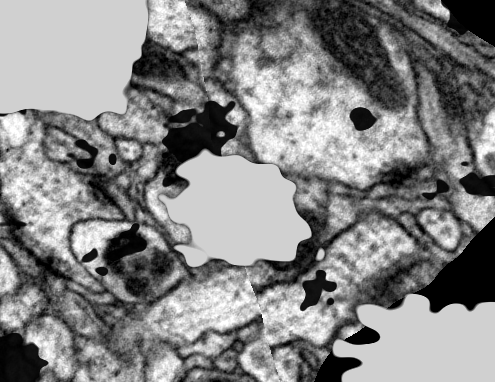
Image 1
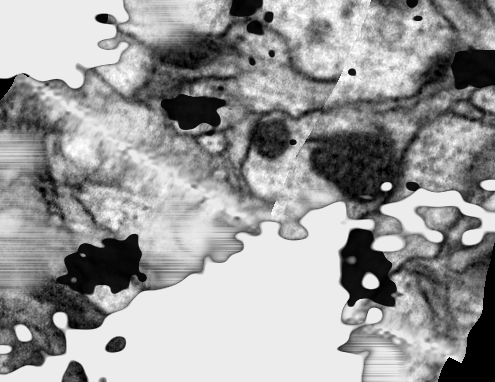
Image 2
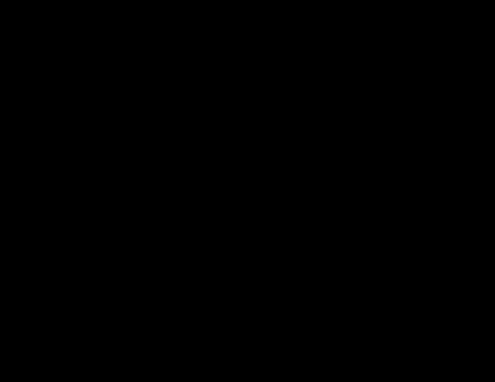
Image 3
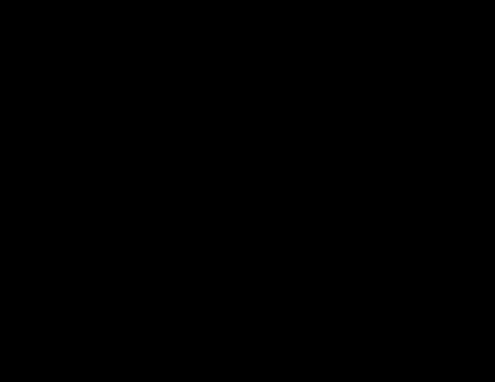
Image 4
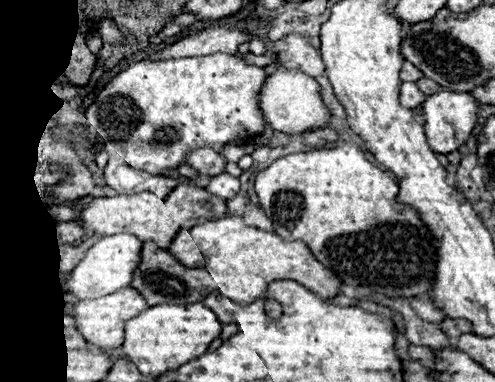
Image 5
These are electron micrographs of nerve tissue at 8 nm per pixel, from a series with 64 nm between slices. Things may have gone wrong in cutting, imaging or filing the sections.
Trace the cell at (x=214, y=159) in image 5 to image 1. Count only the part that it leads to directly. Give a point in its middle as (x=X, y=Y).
(x=60, y=147)

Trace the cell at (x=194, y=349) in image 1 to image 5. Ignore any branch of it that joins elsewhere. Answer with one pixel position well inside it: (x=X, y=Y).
(x=411, y=96)

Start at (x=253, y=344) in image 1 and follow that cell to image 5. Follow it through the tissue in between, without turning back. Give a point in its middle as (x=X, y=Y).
(x=450, y=115)

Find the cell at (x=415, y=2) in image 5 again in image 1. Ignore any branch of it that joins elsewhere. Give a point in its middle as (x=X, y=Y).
(x=165, y=372)

